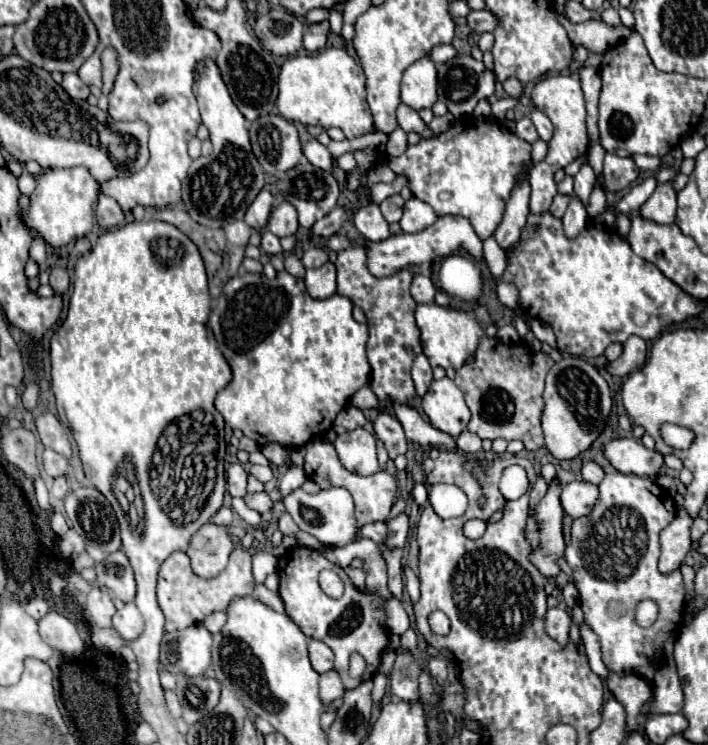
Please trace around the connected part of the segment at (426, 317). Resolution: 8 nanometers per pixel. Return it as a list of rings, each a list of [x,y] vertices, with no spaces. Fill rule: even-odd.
[[[436,303],[430,305],[418,305],[416,307],[416,325],[420,329],[420,343],[422,343],[422,353],[428,357],[432,367],[452,367],[458,369],[476,349],[480,337],[488,335],[494,337],[497,333],[495,324],[488,325],[488,329],[480,329],[474,317],[468,317],[464,311],[456,309],[446,309]]]

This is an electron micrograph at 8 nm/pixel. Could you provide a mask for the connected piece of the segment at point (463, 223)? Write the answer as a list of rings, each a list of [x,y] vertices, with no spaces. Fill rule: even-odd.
[[[438,217],[436,223],[426,227],[424,231],[398,233],[398,235],[390,235],[388,239],[378,241],[378,243],[372,243],[372,241],[364,241],[364,243],[368,249],[368,269],[376,277],[392,275],[398,269],[404,269],[410,265],[420,265],[424,261],[442,259],[442,257],[446,257],[450,253],[458,253],[458,251],[472,255],[476,261],[484,259],[482,257],[482,239],[476,235],[476,231],[472,229],[472,225],[466,217]]]

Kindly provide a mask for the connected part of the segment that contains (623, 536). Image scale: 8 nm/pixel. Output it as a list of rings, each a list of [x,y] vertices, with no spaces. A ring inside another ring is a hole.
[[[614,471],[604,477],[598,489],[600,497],[592,513],[572,523],[572,539],[566,549],[584,619],[600,639],[608,671],[640,675],[650,685],[656,685],[648,715],[680,713],[684,697],[672,649],[684,619],[686,587],[680,571],[668,575],[658,571],[658,535],[674,519],[676,505],[668,491],[648,477]],[[642,599],[656,601],[660,609],[656,623],[648,629],[638,627],[634,621],[634,607]]]

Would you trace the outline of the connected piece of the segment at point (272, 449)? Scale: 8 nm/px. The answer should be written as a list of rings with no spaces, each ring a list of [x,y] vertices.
[[[268,443],[268,445],[264,445],[262,447],[262,453],[274,463],[274,465],[278,465],[278,467],[282,467],[284,463],[288,463],[288,449],[286,447],[282,447],[280,443]]]

